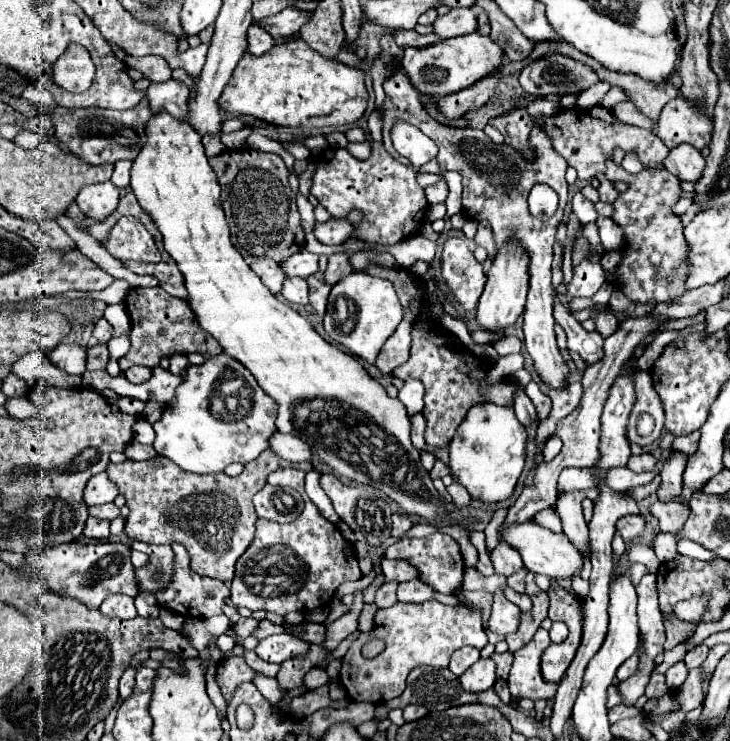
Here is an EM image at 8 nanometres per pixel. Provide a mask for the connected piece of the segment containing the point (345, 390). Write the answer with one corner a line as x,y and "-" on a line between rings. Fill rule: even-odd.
165,111
151,117
147,125
147,145
141,149
141,155
137,155
131,169
131,189
141,209
161,231
165,251
173,257
185,277
189,293
187,303
199,327
219,341
223,353
247,367
255,375
259,387
275,399
279,407
277,431
291,433
305,441
313,453
317,453
317,457
339,475
383,489
407,515
419,515
423,519
445,517
447,511
439,493
421,465
419,451
409,441
411,423
405,405
399,399
391,399
381,383
369,377
355,357
327,343
305,317
281,303
235,249
219,201
219,181
207,163
201,137
189,127
189,123
177,121
169,113
165,115

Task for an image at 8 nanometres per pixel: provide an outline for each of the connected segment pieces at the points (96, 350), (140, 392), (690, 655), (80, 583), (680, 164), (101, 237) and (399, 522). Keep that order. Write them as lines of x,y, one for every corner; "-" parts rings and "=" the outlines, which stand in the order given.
95,345
87,351
87,369
103,369
109,361
109,353
105,347
=
153,367
151,379
147,383
135,385
135,387
121,387
115,389
117,395
127,395
139,401
159,401
159,403
169,403
169,399
173,399
177,385
181,383
181,375
171,375
169,371
165,371
163,367
=
697,645
697,647
693,647
693,649
687,651
685,665
689,669
695,669
695,667
699,667
705,661
705,657
707,657
707,647
705,645
=
71,541
59,547
47,547
47,549
43,547
41,551
31,551
25,557
27,557
27,565
19,569
21,575
35,575
35,573
45,575
49,587
55,593
77,597
89,609
99,609
101,601
113,593
123,593
129,597
139,595
129,545
=
681,143
669,151
663,167
669,173
673,173
675,177
679,177
679,181
693,181
695,183
697,179
701,179
701,173
705,169
705,159
703,159
701,151
695,149
693,145
=
109,217
105,219
105,223
91,223
89,233
97,243
105,243
105,239
109,237
109,231
113,229
113,223
117,223
117,217
=
393,513
393,529
391,529
393,537
405,535
411,527
413,527
413,523
411,523
411,519
409,519
407,515
403,515
403,513

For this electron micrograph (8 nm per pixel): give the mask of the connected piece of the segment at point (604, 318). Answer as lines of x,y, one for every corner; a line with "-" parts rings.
607,312
593,315
593,319
595,319
595,323
597,323
597,331
599,331
601,335
611,335
611,333
619,327
619,321

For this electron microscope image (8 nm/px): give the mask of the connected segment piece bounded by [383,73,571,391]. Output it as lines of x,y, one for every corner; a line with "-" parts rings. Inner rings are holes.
395,73
383,83
383,89
387,93
385,99
385,111
383,111
383,145
385,149
401,161
403,155
399,155
391,143
391,127
397,121
405,121
421,129
429,139
435,141
439,147
439,153
435,159
425,163
421,167
421,173
443,173
443,171
457,171
463,177
463,209
469,219
475,221
489,221
493,227
493,237
497,247
517,239
521,241
527,251
531,253
531,287
527,295
527,305
525,305
525,323
523,323
523,333
525,333
525,347
533,359
535,371
543,383
547,383
551,389
565,389
569,383
569,365
565,357
561,355
557,341
555,341
555,319
553,319
553,285
551,285
551,261
553,261
553,241
557,233
557,223
563,217
563,209
567,203
567,181
565,181
565,171
567,171
567,161
553,149
551,139
545,137
541,127
533,127
529,135
529,143
533,151
537,153
535,161
525,161
519,151
515,151
509,145
495,145
491,139
481,129
455,129
455,127
443,127
441,123
433,121
425,107
419,103
419,95
409,83
405,73
-
545,183
551,185
551,189
559,195
559,209
553,215
551,221
539,221
533,219
529,213
527,205
527,195
533,185

